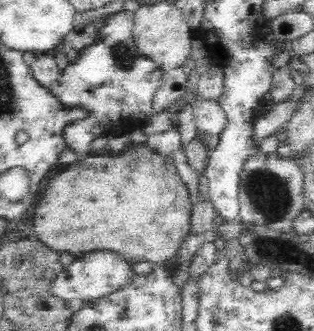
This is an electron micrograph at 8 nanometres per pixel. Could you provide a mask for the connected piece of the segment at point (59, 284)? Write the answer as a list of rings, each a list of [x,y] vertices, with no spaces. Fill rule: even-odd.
[[[94,250],[76,256],[68,267],[58,271],[58,274],[50,280],[48,293],[51,294],[51,297],[62,299],[65,302],[71,298],[83,301],[96,300],[96,298],[106,296],[106,294],[118,290],[120,286],[124,286],[132,274],[133,271],[129,264],[116,253]]]

